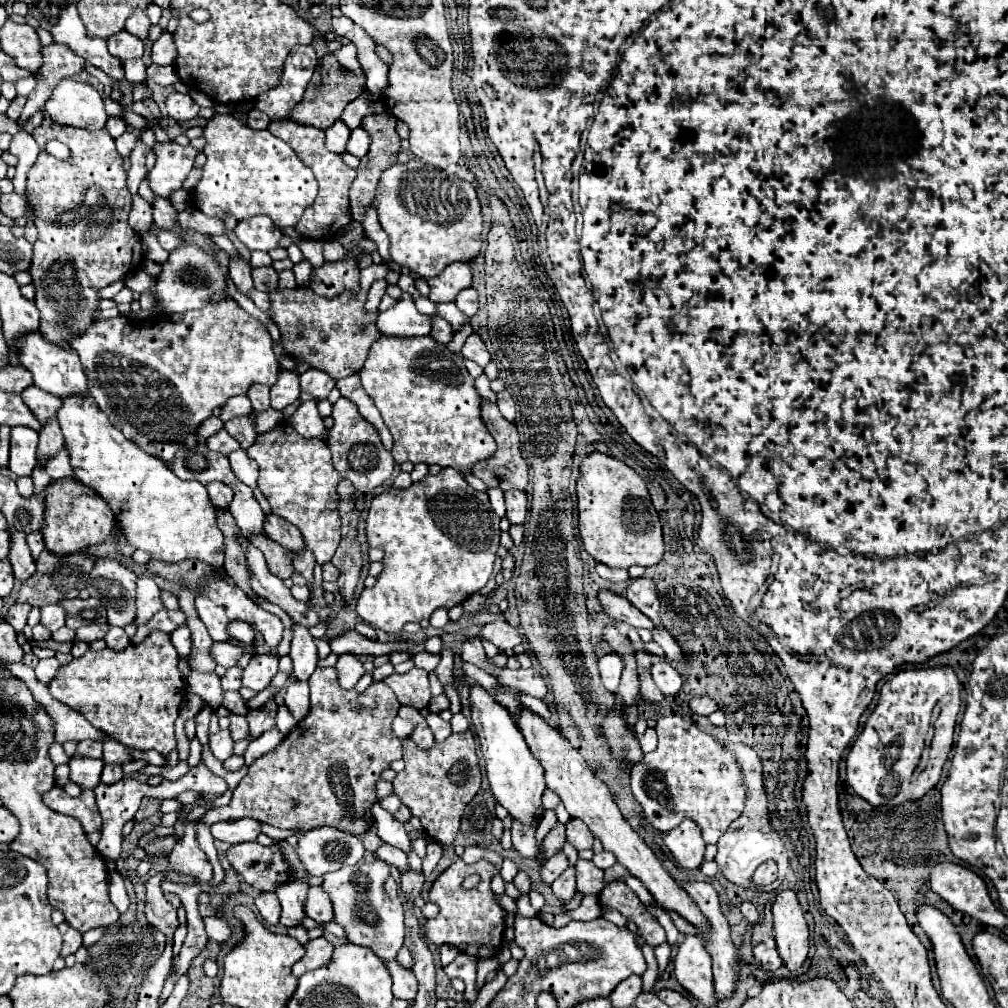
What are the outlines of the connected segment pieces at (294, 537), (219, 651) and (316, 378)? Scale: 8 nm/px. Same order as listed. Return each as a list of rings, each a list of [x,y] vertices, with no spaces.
[[[265,515],[265,523],[263,523],[263,531],[267,537],[271,537],[275,543],[279,543],[281,547],[289,549],[291,553],[303,549],[303,537],[299,533],[299,529],[295,529],[295,525],[291,525],[289,521],[283,521],[281,517]]]
[[[213,643],[211,655],[213,655],[217,665],[223,665],[229,669],[241,659],[243,653],[241,653],[241,647],[237,643]]]
[[[309,369],[301,375],[301,391],[313,393],[317,399],[327,399],[327,395],[335,387],[335,383],[337,381],[333,377],[329,377],[327,373],[323,373],[319,369]]]

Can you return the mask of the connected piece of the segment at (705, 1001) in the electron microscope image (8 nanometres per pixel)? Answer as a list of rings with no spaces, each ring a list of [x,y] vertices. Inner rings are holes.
[[[685,935],[675,959],[675,977],[681,987],[691,993],[701,1005],[715,1007],[717,995],[713,987],[711,955],[707,953],[703,939],[697,935]]]

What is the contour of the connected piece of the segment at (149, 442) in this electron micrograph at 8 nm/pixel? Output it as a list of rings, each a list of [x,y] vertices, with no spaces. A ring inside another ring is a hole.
[[[227,297],[219,305],[205,305],[203,309],[185,311],[185,313],[161,313],[161,315],[155,315],[155,317],[145,319],[145,321],[133,321],[125,315],[119,315],[119,317],[113,317],[113,319],[99,319],[99,321],[93,321],[83,333],[75,333],[69,341],[69,345],[79,353],[81,361],[83,361],[83,369],[87,373],[89,393],[97,401],[97,405],[103,409],[103,413],[107,413],[111,425],[115,425],[131,443],[139,445],[139,449],[143,449],[149,455],[161,457],[163,461],[171,461],[171,457],[175,457],[175,451],[195,445],[197,443],[195,431],[197,431],[199,423],[205,421],[207,417],[211,417],[213,409],[223,405],[229,397],[247,393],[247,389],[253,383],[265,383],[269,387],[275,385],[277,367],[279,367],[277,361],[275,361],[275,355],[273,355],[273,339],[271,339],[267,327],[263,323],[259,323],[255,317],[251,317],[249,313],[245,313],[231,297]]]

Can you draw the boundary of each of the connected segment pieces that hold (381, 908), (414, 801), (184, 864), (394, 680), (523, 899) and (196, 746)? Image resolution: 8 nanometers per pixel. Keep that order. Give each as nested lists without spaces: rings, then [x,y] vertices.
[[[377,859],[371,863],[351,865],[347,869],[339,869],[335,873],[325,875],[323,889],[327,889],[333,911],[335,923],[343,925],[347,931],[347,939],[355,945],[371,947],[383,961],[391,961],[397,957],[399,949],[403,947],[403,903],[399,899],[391,899],[383,883],[391,875],[391,869],[385,861]]]
[[[471,731],[451,733],[443,743],[433,743],[429,749],[417,747],[411,739],[403,739],[405,769],[393,779],[393,789],[403,805],[411,809],[429,837],[441,845],[451,845],[459,831],[459,821],[465,805],[481,787],[481,771]]]
[[[189,821],[185,825],[185,837],[169,853],[169,863],[181,875],[191,875],[191,877],[197,877],[205,883],[209,879],[213,879],[213,867],[211,867],[207,855],[197,845],[195,821]]]
[[[411,669],[405,675],[395,673],[395,675],[387,677],[385,683],[393,689],[393,693],[401,705],[411,705],[421,711],[423,707],[427,707],[427,703],[431,699],[427,671],[423,671],[423,669]]]
[[[521,895],[519,899],[517,899],[517,911],[519,911],[519,915],[525,915],[525,917],[535,917],[537,915],[537,911],[533,909],[533,905],[531,905],[531,901],[529,901],[529,895]]]
[[[195,736],[190,741],[190,755],[189,755],[189,758],[187,760],[189,768],[192,768],[200,763],[201,750],[202,750],[202,745],[200,744],[197,737]]]

